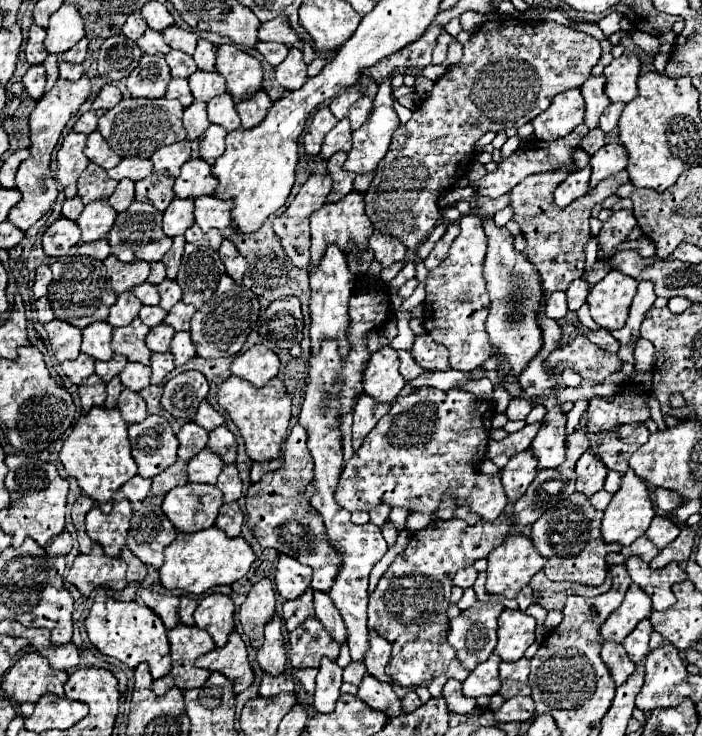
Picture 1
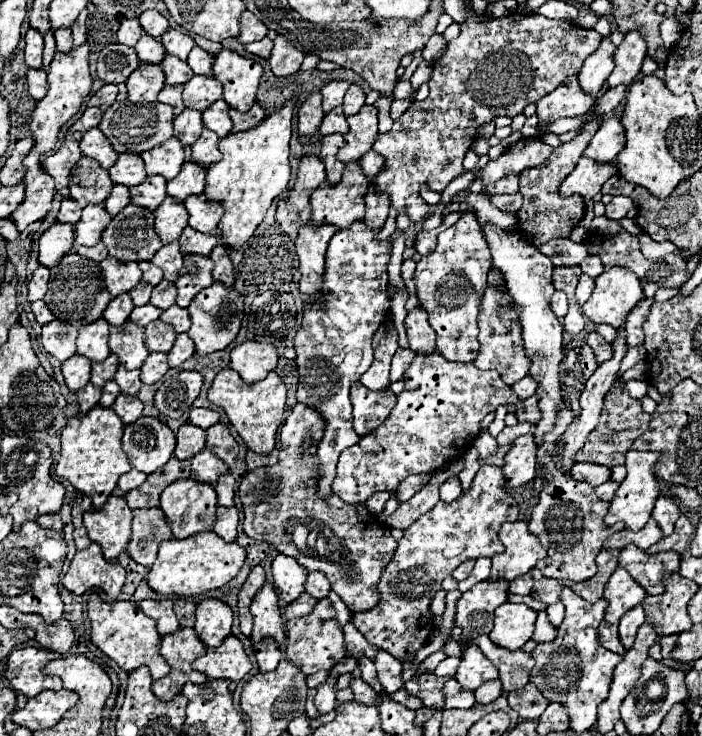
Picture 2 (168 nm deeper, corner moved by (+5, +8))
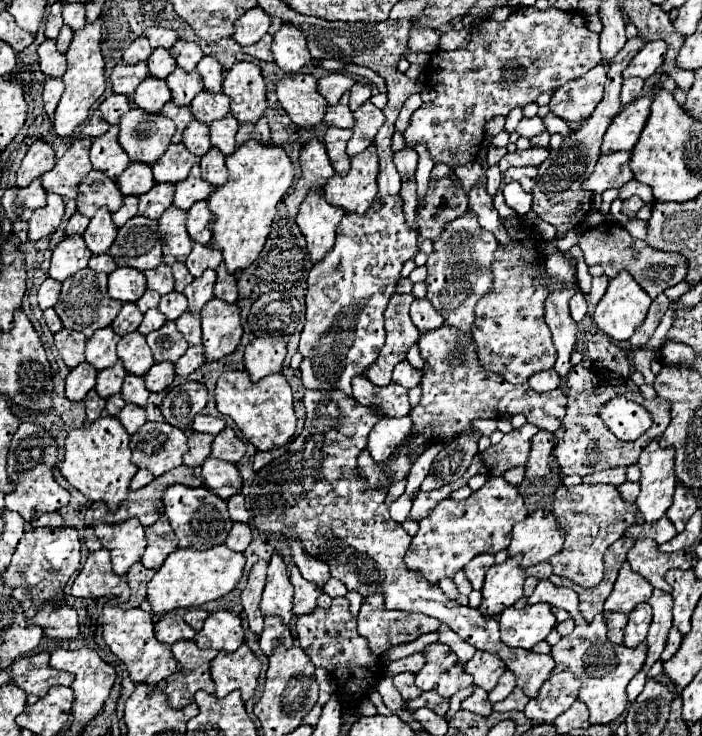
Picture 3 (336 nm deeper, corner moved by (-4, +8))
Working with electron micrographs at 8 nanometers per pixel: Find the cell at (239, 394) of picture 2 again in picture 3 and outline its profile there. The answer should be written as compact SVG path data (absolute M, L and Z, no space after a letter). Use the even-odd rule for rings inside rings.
M224 372L214 390L216 408L220 414L230 416L242 430L244 438L252 442L258 450L272 450L286 446L296 432L296 414L292 404L292 390L282 374L270 374L260 382L252 382L248 372Z

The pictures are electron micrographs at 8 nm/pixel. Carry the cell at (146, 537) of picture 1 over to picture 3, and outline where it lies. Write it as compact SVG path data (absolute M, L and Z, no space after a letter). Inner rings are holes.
M160 516L156 524L146 528L146 540L148 540L148 546L142 556L142 564L146 568L158 570L164 558L178 548L178 538L166 516Z

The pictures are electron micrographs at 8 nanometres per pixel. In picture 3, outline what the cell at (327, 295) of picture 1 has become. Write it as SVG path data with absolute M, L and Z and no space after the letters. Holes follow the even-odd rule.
M322 190L310 192L300 204L296 222L308 242L308 252L314 262L324 258L324 254L332 248L342 216L344 210L338 210L338 206L330 206L322 198Z

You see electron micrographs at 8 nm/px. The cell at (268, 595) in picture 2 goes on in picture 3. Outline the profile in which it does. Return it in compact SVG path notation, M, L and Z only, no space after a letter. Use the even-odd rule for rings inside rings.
M278 552L272 554L270 558L270 568L268 568L268 580L266 588L262 592L262 602L260 610L262 614L276 614L280 616L286 624L292 618L292 584L288 580L288 570Z

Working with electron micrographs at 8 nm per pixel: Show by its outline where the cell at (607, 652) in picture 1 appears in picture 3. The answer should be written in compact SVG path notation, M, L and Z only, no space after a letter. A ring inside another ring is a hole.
M604 612L604 620L606 620L608 639L614 644L623 644L624 629L628 623L626 614L614 614L614 612Z

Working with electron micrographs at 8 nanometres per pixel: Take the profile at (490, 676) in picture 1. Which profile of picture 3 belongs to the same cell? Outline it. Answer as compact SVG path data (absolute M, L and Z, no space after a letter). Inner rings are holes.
M476 652L472 660L466 662L466 672L474 678L474 684L484 688L486 692L494 690L504 670L506 664L498 658L498 654L490 654L490 652Z

